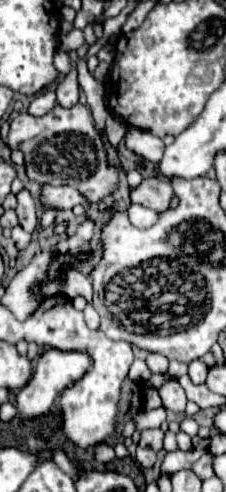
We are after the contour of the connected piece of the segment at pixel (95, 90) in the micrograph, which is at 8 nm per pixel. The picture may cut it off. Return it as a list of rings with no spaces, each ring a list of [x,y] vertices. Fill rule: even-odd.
[[[79,64],[77,66],[79,70],[79,86],[83,88],[85,96],[87,96],[87,104],[93,112],[93,118],[95,118],[95,126],[97,130],[103,134],[105,130],[105,120],[107,120],[107,114],[109,114],[109,108],[107,108],[107,94],[105,94],[105,86],[101,82],[97,82],[89,70],[87,70],[87,64]]]

